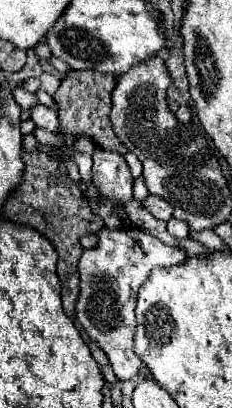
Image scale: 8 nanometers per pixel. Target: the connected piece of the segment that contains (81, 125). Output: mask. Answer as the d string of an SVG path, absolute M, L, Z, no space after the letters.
M72 70L70 74L66 74L66 78L60 82L60 88L54 94L54 100L58 104L58 120L60 120L60 132L64 134L66 140L66 148L54 148L54 158L58 156L58 150L64 150L70 156L72 150L72 140L78 138L78 134L88 134L96 146L104 148L104 150L116 150L118 154L126 154L126 146L118 140L118 136L112 130L110 124L110 110L112 110L112 100L110 100L110 92L116 86L116 76L114 74L100 74L94 70L86 70L86 72L78 72Z

